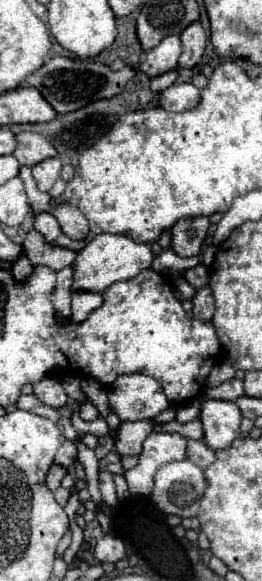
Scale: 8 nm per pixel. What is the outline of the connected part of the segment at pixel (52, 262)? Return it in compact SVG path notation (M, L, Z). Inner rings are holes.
M34 229L26 235L24 251L26 251L26 257L32 261L32 265L46 265L54 271L60 271L60 269L72 265L72 261L76 257L76 253L70 251L70 249L46 245Z

